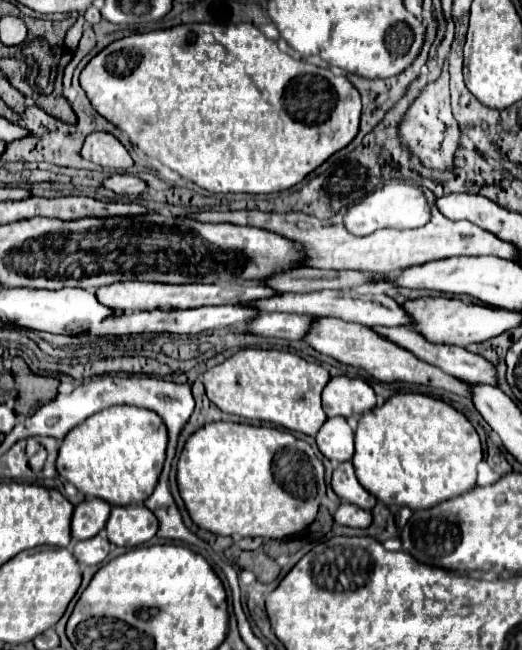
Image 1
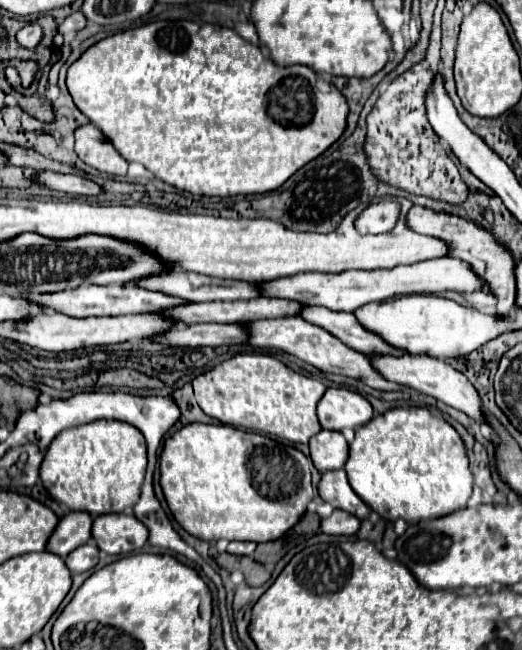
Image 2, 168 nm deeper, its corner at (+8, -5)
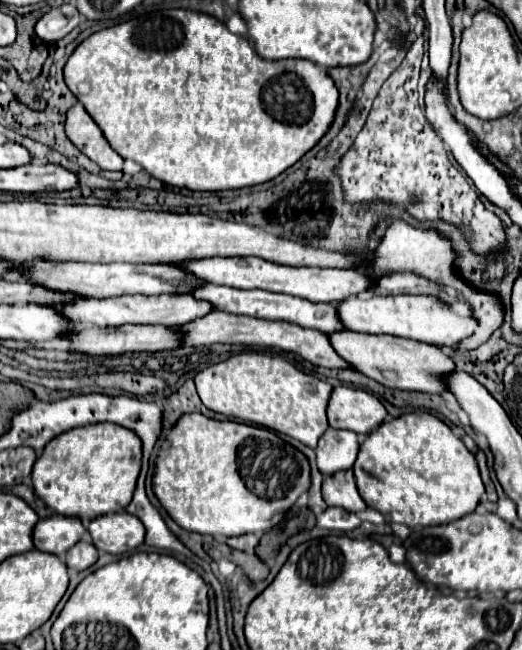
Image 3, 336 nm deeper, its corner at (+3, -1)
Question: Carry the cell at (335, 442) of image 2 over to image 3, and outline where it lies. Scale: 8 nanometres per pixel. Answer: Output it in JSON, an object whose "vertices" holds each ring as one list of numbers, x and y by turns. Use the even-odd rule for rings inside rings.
{"vertices":[[327,429,327,433,323,433,323,437,319,439,315,453,317,453,317,469,323,475,351,469,359,453,357,435,347,431]]}

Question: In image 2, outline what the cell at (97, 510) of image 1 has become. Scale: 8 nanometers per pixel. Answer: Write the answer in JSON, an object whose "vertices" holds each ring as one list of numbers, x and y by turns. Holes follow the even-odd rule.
{"vertices":[[70,511,64,515,48,541,48,551,66,557,66,553,92,537,92,521,94,519,86,511]]}

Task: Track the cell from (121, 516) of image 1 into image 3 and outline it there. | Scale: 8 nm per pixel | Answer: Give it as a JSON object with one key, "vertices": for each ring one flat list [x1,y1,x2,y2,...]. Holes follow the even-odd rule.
{"vertices":[[125,511,93,519,87,531,93,539,93,545,99,551,107,551,111,555,123,555,133,551,143,543,145,537,143,523]]}

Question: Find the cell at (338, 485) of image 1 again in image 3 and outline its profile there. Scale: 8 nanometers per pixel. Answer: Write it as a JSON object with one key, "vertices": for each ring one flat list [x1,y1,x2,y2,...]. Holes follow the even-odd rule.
{"vertices":[[339,471,331,477,325,477,323,481,323,499,331,507,347,509,349,513,359,513,367,505,363,499,359,499,359,491,353,479,353,471]]}

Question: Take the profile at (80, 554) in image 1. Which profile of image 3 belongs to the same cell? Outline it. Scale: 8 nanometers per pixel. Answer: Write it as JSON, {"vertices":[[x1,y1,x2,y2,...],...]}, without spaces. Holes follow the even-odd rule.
{"vertices":[[87,541,75,543,65,553,65,565,69,569,75,569,75,571,83,571,83,569,91,567,95,561,97,561,97,549,95,549,95,545,91,545]]}

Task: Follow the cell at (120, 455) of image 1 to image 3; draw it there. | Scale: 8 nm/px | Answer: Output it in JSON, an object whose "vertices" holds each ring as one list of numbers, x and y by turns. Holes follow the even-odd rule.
{"vertices":[[119,425,75,427,49,441,35,461,31,479,35,495,57,515,77,517,87,527,95,517,123,511,141,471,139,437]]}

